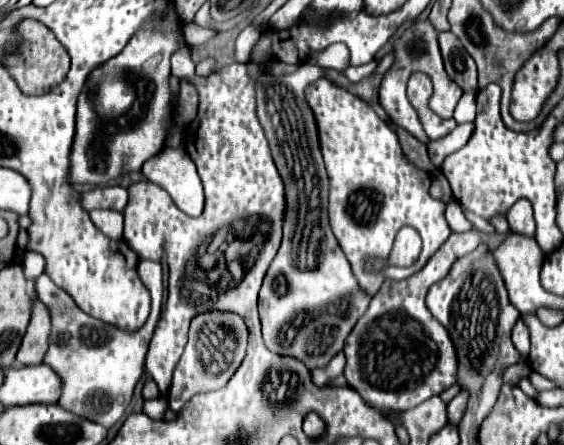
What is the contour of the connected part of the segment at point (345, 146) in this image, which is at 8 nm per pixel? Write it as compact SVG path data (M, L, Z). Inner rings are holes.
M320 79L314 81L306 87L306 101L316 117L316 127L318 127L318 139L322 141L322 155L324 155L324 165L328 171L328 179L330 179L330 193L328 193L328 214L334 237L338 239L338 245L342 247L346 259L350 261L352 273L360 285L360 289L364 289L368 295L376 295L382 281L388 279L406 279L410 275L414 275L416 271L420 271L426 261L438 251L438 247L448 239L450 235L450 227L444 221L444 209L442 209L442 201L436 201L430 197L428 189L431 186L431 176L416 169L402 153L398 137L394 133L394 129L390 125L384 123L360 97L352 95L350 91L334 85L332 81ZM404 227L414 227L420 237L422 237L422 253L420 259L410 265L410 267L394 267L394 269L384 269L382 275L368 275L364 273L362 265L366 257L382 257L386 259L392 251L394 245L394 237L396 233Z

